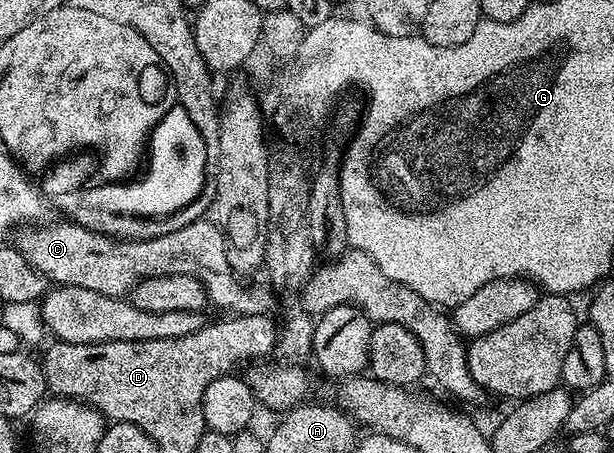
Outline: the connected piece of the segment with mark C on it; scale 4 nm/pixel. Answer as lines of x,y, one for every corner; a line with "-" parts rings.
71,219
60,220
56,225
39,223
34,227
23,227
17,233
19,253
56,286
85,287
101,295
126,298
136,285
150,277
185,275
197,279
207,292
208,302
224,309
227,315
267,313
277,300
270,288
255,289
250,293
239,282
242,281
240,274
235,273
229,263
227,239
210,219
200,219
177,231
169,231
169,235
157,235
144,241
121,241
115,235
106,237
103,233
94,233
86,229
91,228
86,224

